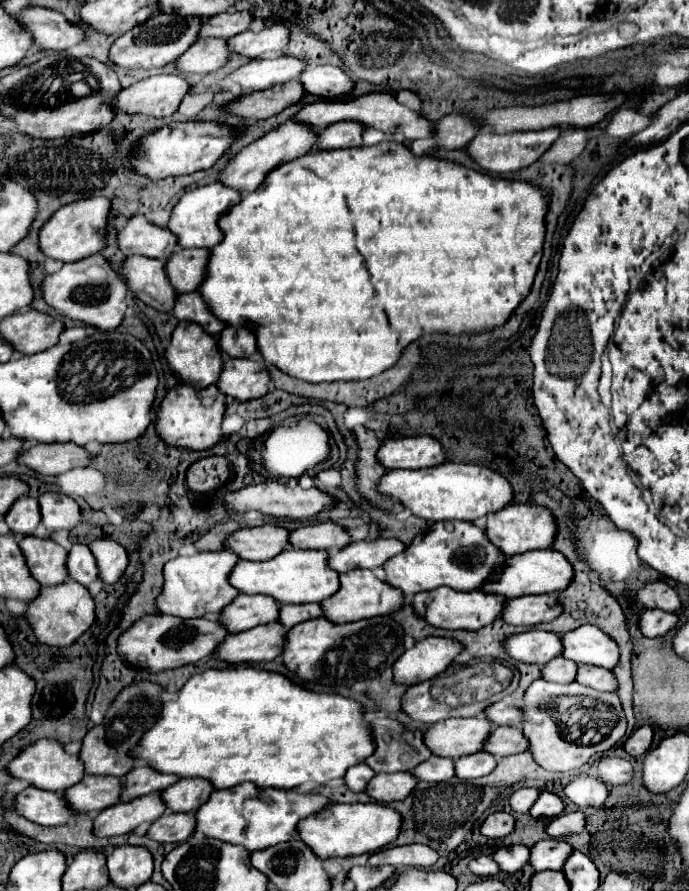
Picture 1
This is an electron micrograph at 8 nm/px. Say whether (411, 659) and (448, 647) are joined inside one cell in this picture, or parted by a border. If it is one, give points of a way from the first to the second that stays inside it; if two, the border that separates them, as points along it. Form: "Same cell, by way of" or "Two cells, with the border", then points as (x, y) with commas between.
Same cell, by way of (415, 659)

